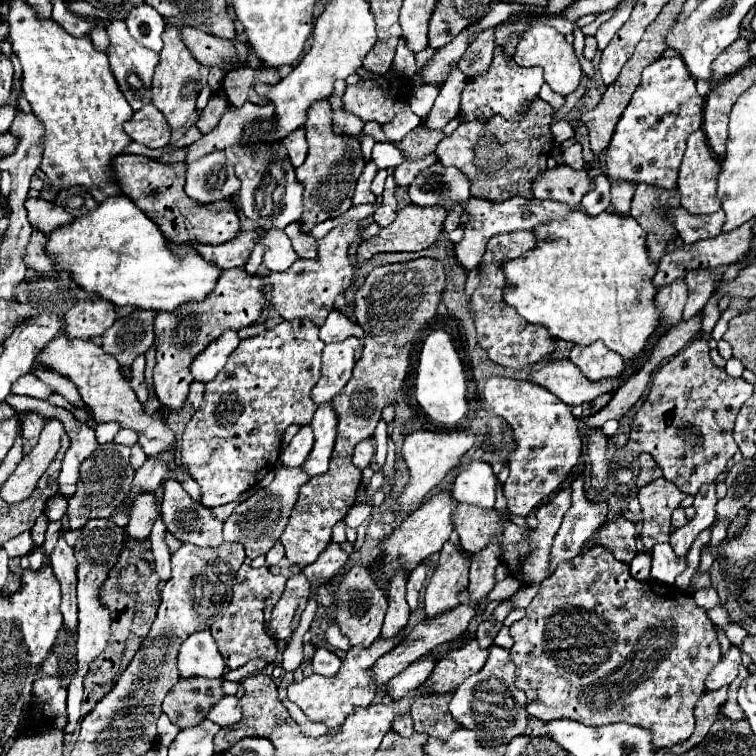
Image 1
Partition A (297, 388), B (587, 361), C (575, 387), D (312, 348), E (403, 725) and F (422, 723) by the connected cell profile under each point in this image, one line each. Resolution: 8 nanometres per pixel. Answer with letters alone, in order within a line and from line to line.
A D
B
C
E
F

